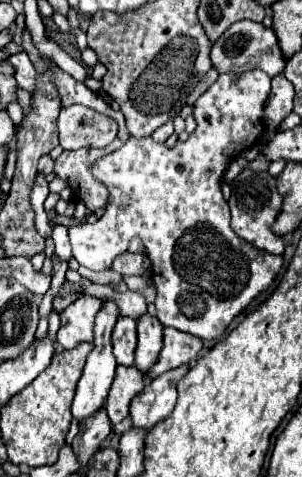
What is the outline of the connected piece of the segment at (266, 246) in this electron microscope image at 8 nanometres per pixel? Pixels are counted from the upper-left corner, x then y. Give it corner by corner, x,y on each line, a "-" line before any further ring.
244,169
232,183
232,195
228,199
230,203
230,211
232,211
232,229
246,239
248,243
252,243
258,249
270,251
270,253
284,253
284,239
280,235
272,233
272,225
274,219
278,217
278,211
282,209
282,195
278,193
276,187
278,177
270,175
268,171
252,171
252,169

